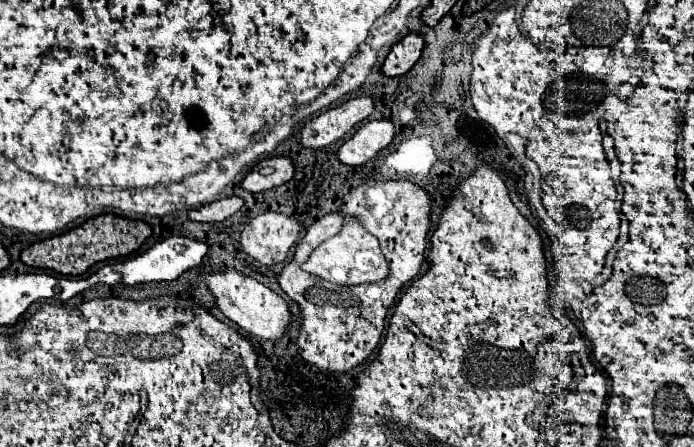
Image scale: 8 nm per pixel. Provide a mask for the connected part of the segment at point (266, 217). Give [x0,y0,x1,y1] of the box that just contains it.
[242,211,300,265]

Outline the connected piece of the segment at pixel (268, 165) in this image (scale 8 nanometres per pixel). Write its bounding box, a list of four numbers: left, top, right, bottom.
[242,157,294,193]

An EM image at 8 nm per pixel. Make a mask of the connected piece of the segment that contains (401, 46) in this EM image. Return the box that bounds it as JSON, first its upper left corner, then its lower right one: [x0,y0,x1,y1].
[382,33,424,77]

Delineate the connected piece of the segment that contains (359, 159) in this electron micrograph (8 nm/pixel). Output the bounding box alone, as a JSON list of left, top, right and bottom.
[338,121,394,165]

